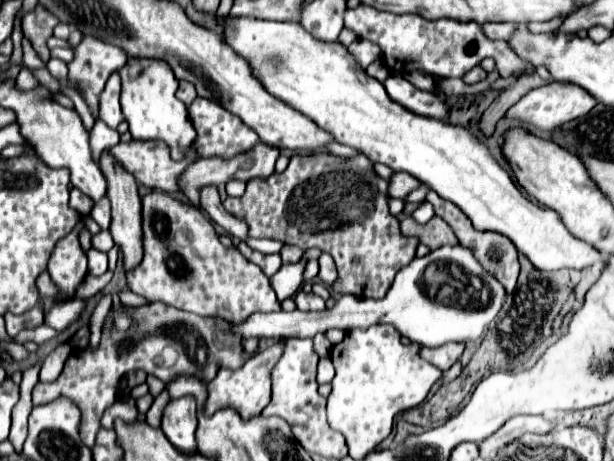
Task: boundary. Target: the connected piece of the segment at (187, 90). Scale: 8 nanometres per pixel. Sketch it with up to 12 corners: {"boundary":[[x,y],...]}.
{"boundary":[[186,80],[180,82],[176,96],[186,106],[196,98],[196,90]]}

